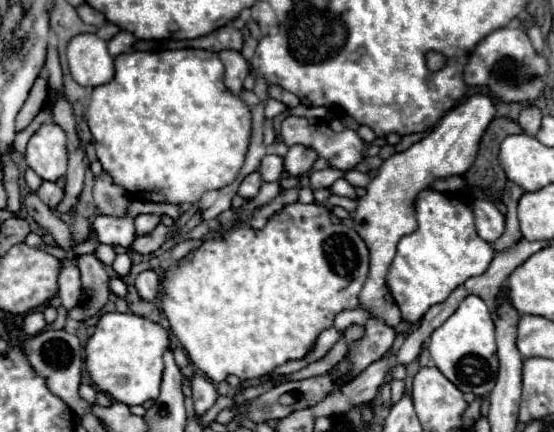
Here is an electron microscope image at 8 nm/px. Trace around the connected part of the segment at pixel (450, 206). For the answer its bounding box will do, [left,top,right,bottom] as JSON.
[388,189,496,323]

